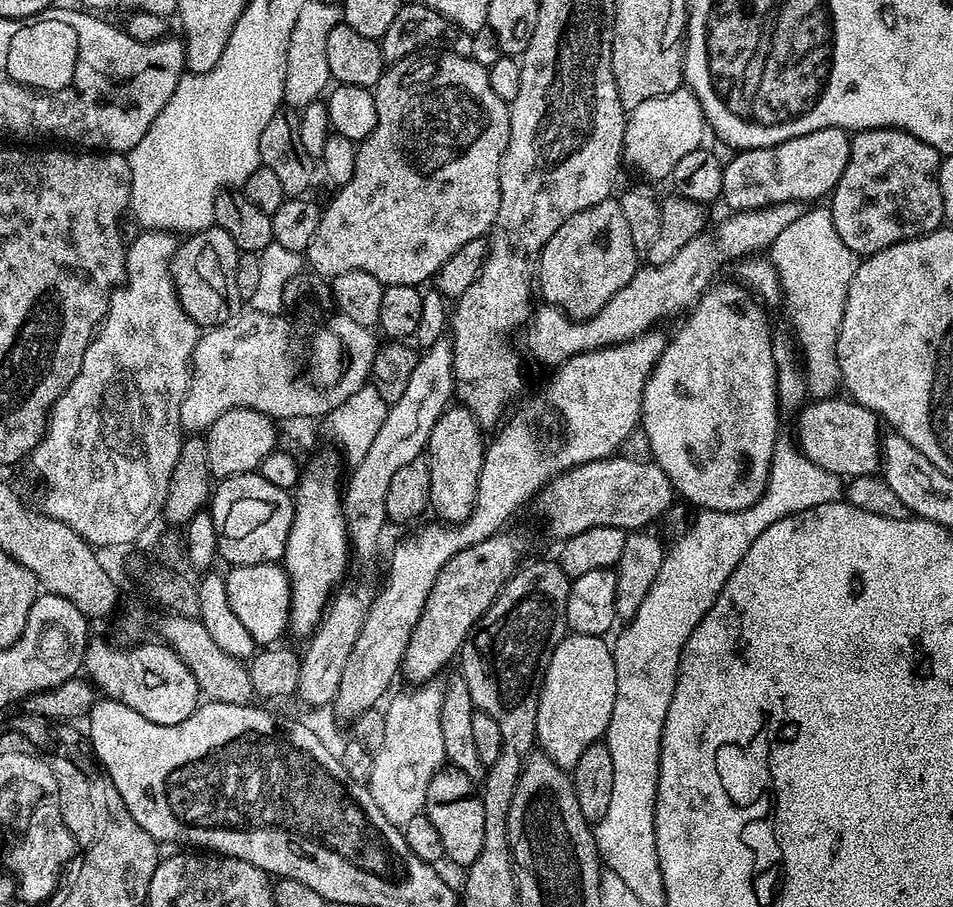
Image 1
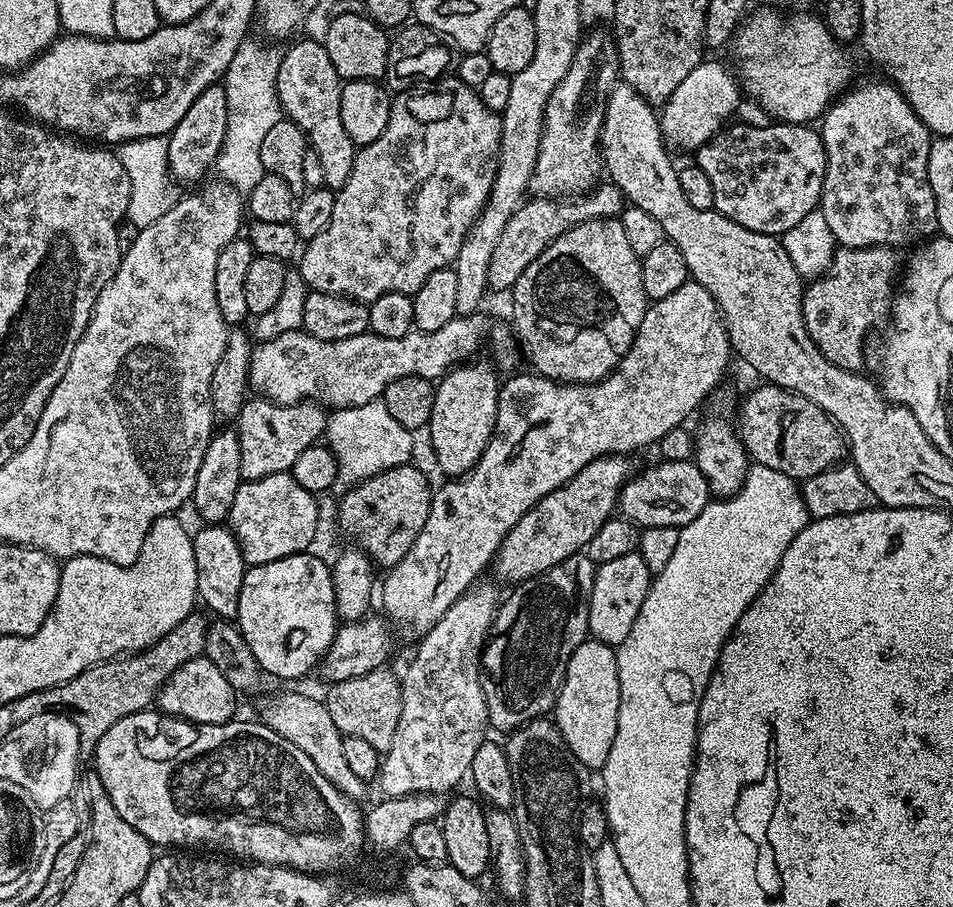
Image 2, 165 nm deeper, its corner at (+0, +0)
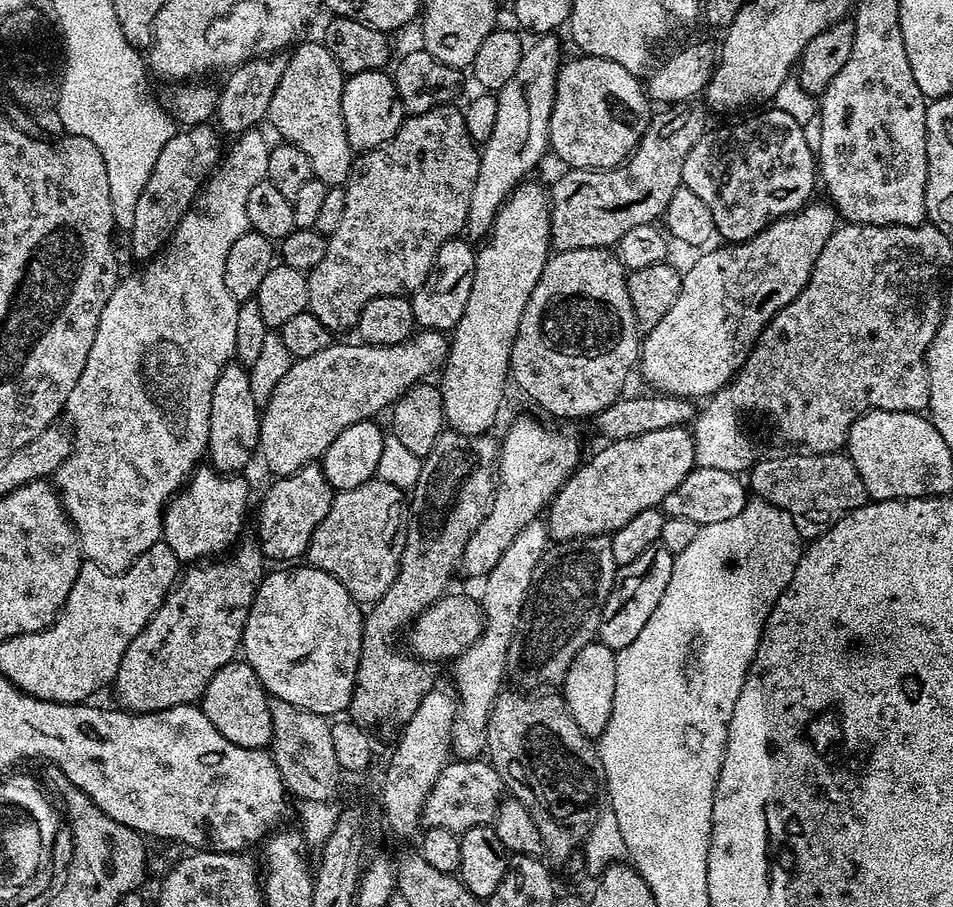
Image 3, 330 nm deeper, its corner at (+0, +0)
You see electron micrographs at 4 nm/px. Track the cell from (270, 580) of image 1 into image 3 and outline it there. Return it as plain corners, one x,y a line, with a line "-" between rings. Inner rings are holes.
300,566
277,567
280,569
278,569
277,572
269,571
267,575
265,575
263,582
258,586
256,597
250,606
250,614
246,618
242,656
247,664
252,667
254,674
258,674
258,678
262,682
262,686
269,697
281,700
282,702
290,702
302,710
313,712
314,714
318,714
325,718
336,718
341,714
347,713
348,703
352,700
354,682
356,681
356,675
358,674
358,658
360,657
360,651
362,650
362,630
364,629
362,608
361,605
356,603
354,598
350,598
346,586
342,586
342,582
338,582
338,578
326,574
326,570
318,570
311,566
303,566
304,568
296,567

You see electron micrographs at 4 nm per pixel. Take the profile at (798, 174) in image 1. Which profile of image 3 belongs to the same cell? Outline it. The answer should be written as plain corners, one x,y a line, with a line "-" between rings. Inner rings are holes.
768,108
765,112
756,112
753,116
748,116
745,120
740,120
737,124
728,124
725,128
716,128
705,131
703,136
690,146
690,154
686,154
686,162
682,162
682,184
683,187
689,188
706,202
707,208
710,209
710,218
714,218
716,227
716,236
724,239
724,242
739,242
749,240
751,236
757,236
760,231
772,224
775,220
781,220
783,216
791,216
793,212
799,212
805,204
813,199
812,191
818,188
818,160
814,155
814,148
808,145
808,136
804,133
804,128
788,112
783,112
780,108

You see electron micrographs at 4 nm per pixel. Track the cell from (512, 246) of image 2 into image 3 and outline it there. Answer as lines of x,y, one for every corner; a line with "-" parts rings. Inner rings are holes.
684,106
673,116
668,116
665,120
653,119
649,123
648,128
642,134
640,143
637,144
635,152
629,155
628,159
620,165
619,168
568,168
564,173
553,182
552,188
550,184
550,203
548,205
549,232
552,235
551,247
556,252
565,252
566,250
584,250
586,248
607,248
611,249
620,239
622,234
627,234
633,226
642,226
643,224
656,224
661,219
666,210
666,206
670,206
670,198
674,198
674,190
682,187
682,162
686,162
686,154
690,154
690,146
694,146
694,142
698,142
698,138
703,136
706,131
704,120
700,117
700,112
696,106

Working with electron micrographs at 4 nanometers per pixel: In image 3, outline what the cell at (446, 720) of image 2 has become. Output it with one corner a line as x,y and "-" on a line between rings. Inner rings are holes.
540,518
534,519
522,529
518,538
514,538
514,542
510,542
510,546
506,546
506,554
498,558
498,566
494,566
494,570
483,577
484,632
451,665
451,683
460,684
456,717
452,723
452,752
461,760
479,757
485,751
488,743
488,715
502,691
500,683
504,680
504,667
508,660
510,664
516,627
520,625
524,603
532,591
532,575
549,547
547,523

